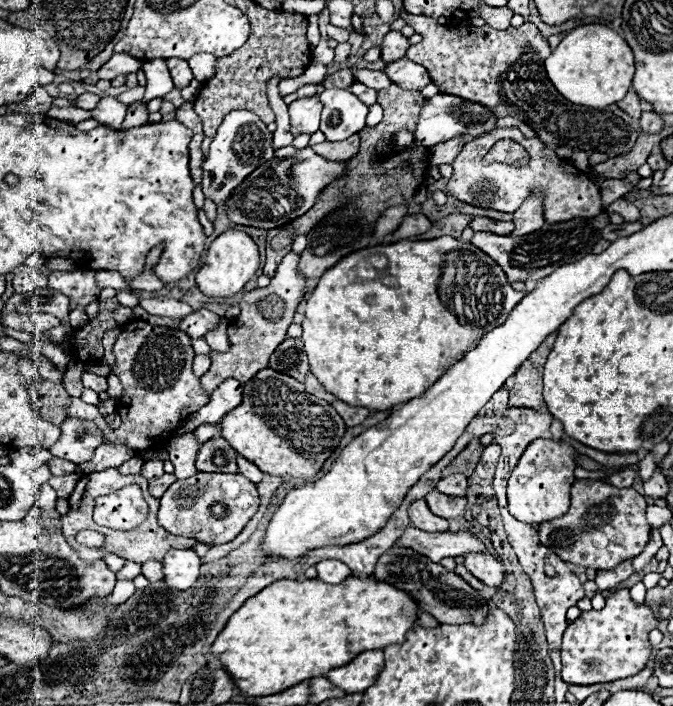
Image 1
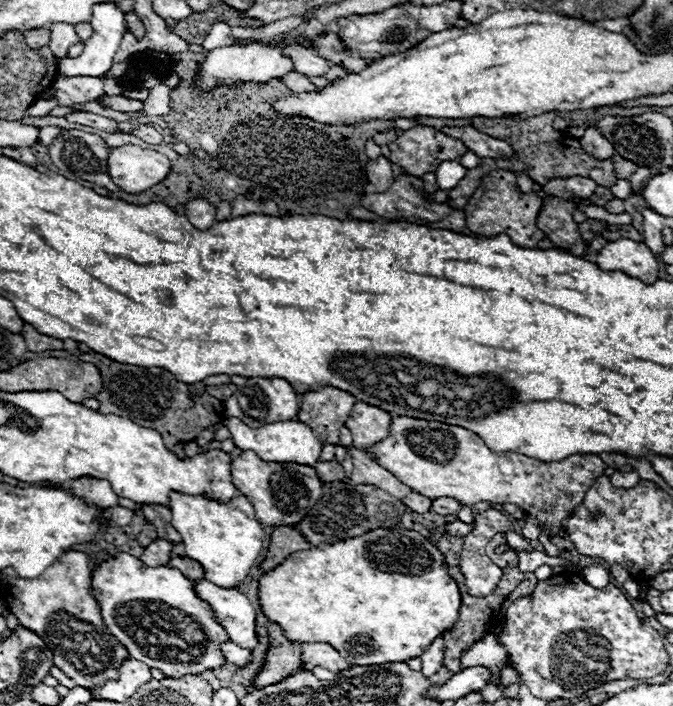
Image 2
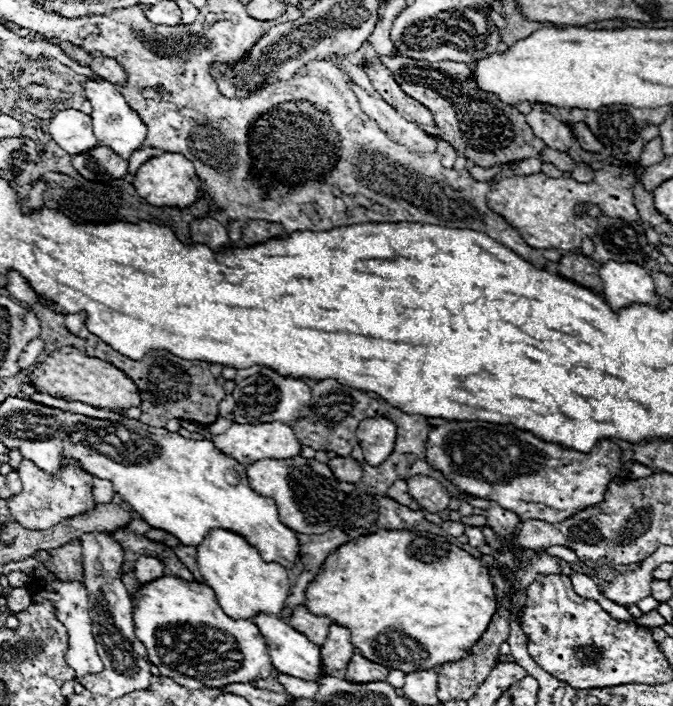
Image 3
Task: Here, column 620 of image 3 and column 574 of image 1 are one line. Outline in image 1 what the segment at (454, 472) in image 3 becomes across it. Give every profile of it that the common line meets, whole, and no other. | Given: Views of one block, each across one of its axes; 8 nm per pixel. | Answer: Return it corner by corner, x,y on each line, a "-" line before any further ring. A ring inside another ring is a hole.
534,440
522,454
518,466
508,478
508,510
524,524
542,524
562,516
570,506
570,488
574,484
576,450
570,444
554,440

